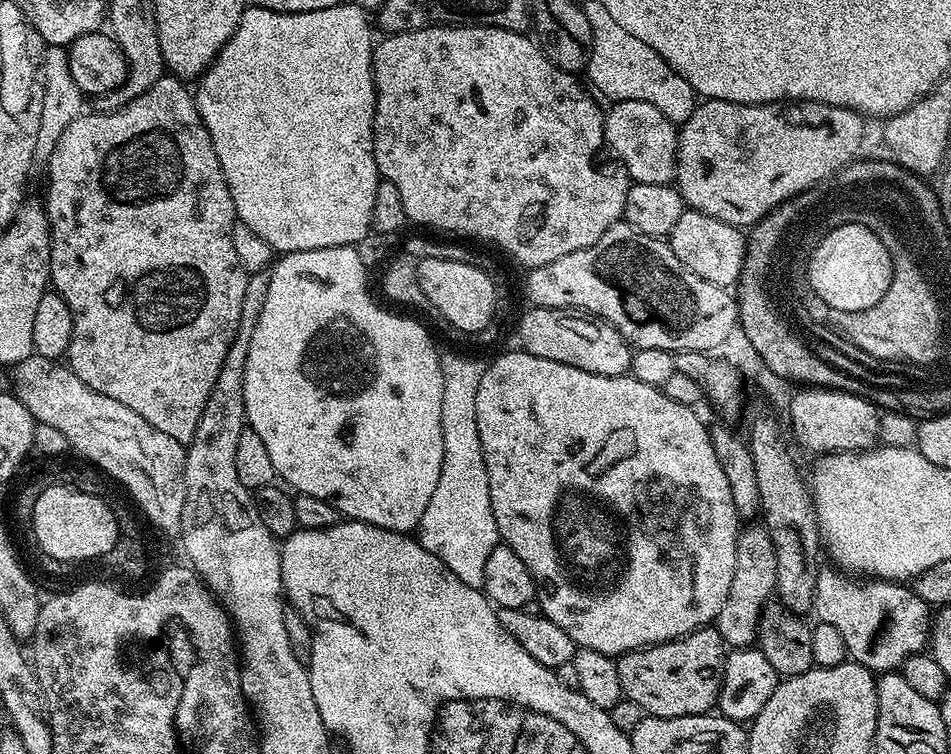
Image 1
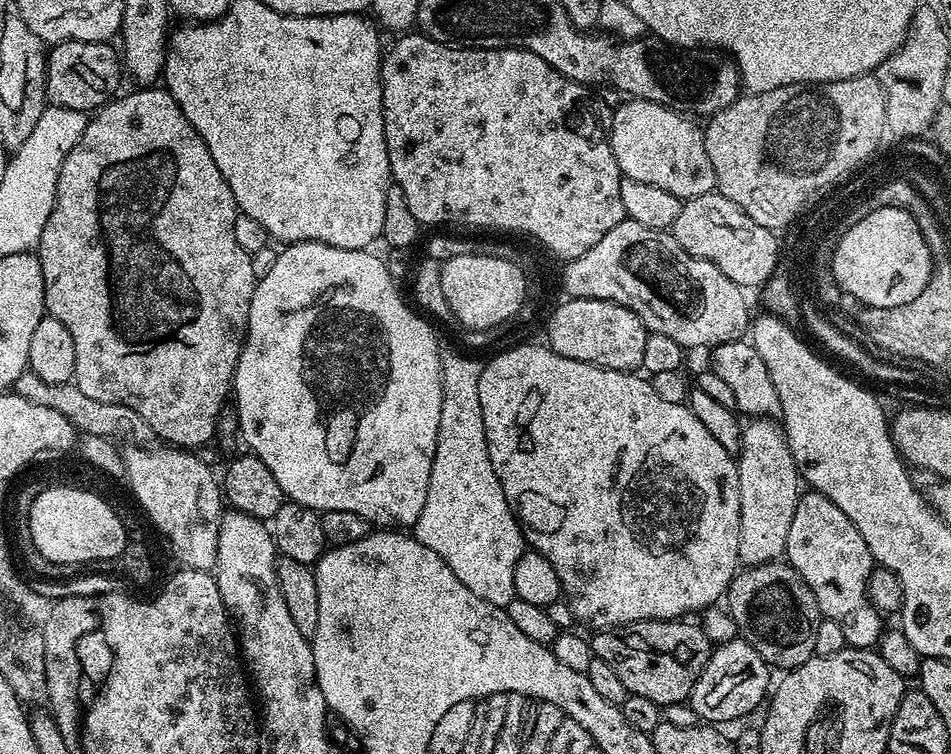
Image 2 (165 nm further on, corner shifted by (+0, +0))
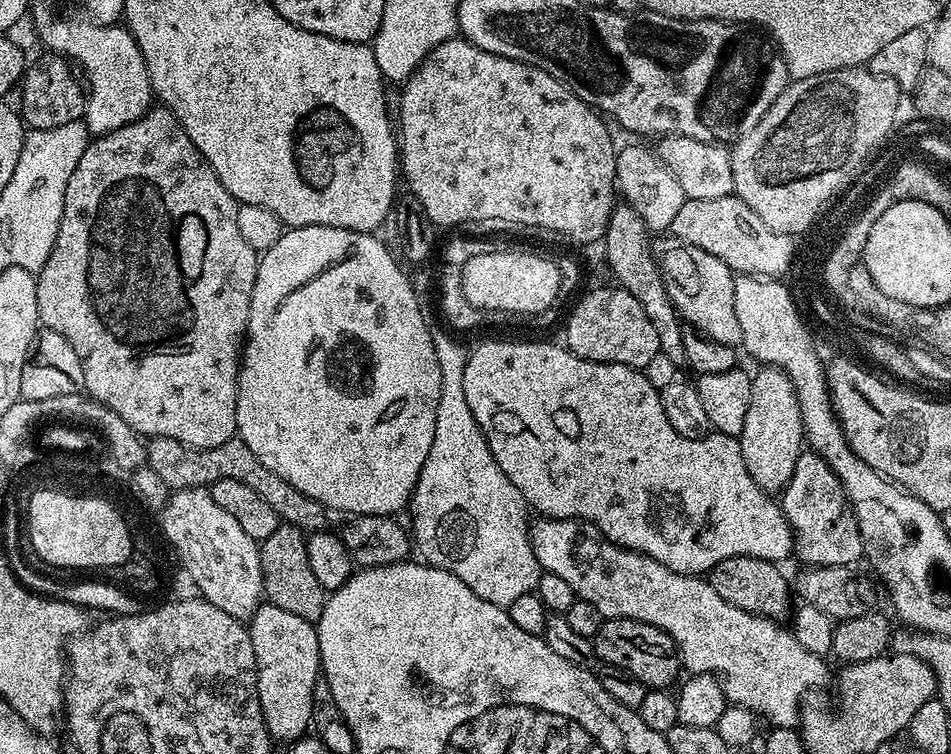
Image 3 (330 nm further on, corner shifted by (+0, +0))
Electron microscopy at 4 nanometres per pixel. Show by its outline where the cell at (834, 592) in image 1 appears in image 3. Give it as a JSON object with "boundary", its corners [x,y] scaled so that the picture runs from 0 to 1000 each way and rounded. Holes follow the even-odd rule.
{"boundary":[[[853,597],[842,598],[835,629],[824,646],[818,667],[833,699],[835,737],[845,751],[899,749],[909,736],[906,708],[902,703],[896,667],[890,660],[890,650],[873,623],[866,609]]]}

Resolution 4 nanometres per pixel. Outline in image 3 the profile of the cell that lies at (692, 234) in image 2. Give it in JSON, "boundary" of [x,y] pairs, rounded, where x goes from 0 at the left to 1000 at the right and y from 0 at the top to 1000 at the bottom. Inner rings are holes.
{"boundary":[[[771,257],[763,263],[738,263],[737,265],[720,264],[717,279],[709,289],[705,304],[706,312],[712,313],[711,318],[716,325],[734,326],[734,332],[742,332],[742,337],[751,337],[755,347],[763,347],[763,353],[771,363],[780,366],[802,366],[804,369],[824,369],[830,365],[832,353],[832,314],[825,308],[815,308],[780,268],[778,261]]]}

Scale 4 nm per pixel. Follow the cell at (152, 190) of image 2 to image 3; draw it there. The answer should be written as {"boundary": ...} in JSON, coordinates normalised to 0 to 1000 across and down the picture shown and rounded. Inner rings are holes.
{"boundary":[[[161,141],[149,156],[109,180],[94,184],[86,210],[82,210],[82,220],[78,220],[78,231],[74,231],[74,241],[69,241],[69,268],[65,273],[61,316],[57,321],[57,332],[53,332],[53,342],[48,342],[38,366],[42,428],[57,438],[57,443],[65,443],[65,448],[74,454],[78,469],[82,469],[82,480],[86,480],[88,520],[120,544],[120,549],[127,552],[148,580],[183,581],[183,586],[191,586],[197,594],[220,594],[233,592],[233,586],[249,577],[252,480],[271,349],[271,336],[256,318],[250,305],[251,277],[252,271],[242,252],[233,247],[229,231],[225,231],[225,225],[215,214],[215,206],[207,199],[204,188],[200,188],[187,156],[171,141]]]}

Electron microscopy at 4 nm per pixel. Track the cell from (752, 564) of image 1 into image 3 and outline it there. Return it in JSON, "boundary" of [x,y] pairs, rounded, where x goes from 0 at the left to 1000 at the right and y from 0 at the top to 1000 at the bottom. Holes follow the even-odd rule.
{"boundary":[[[803,485],[798,491],[799,495],[791,499],[789,540],[776,582],[780,592],[780,613],[784,613],[789,634],[793,634],[803,653],[820,655],[831,639],[848,589],[843,544],[839,538],[839,523],[823,488]]]}

